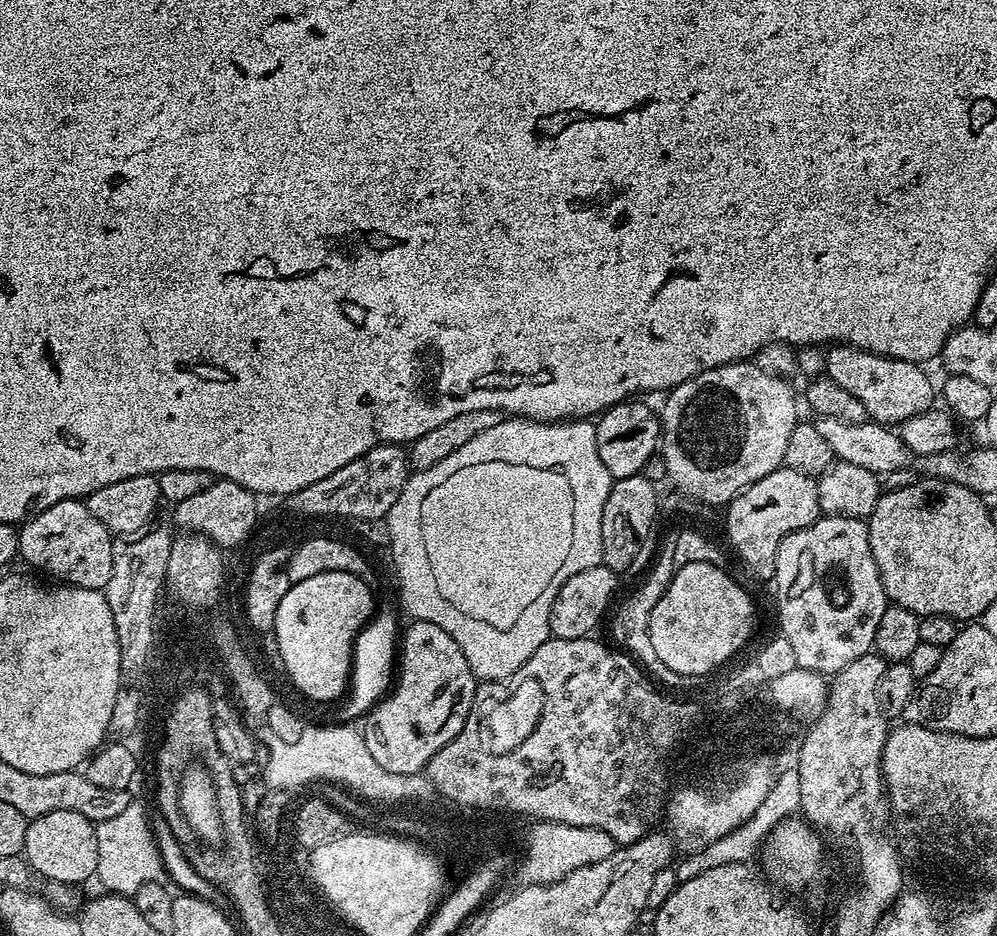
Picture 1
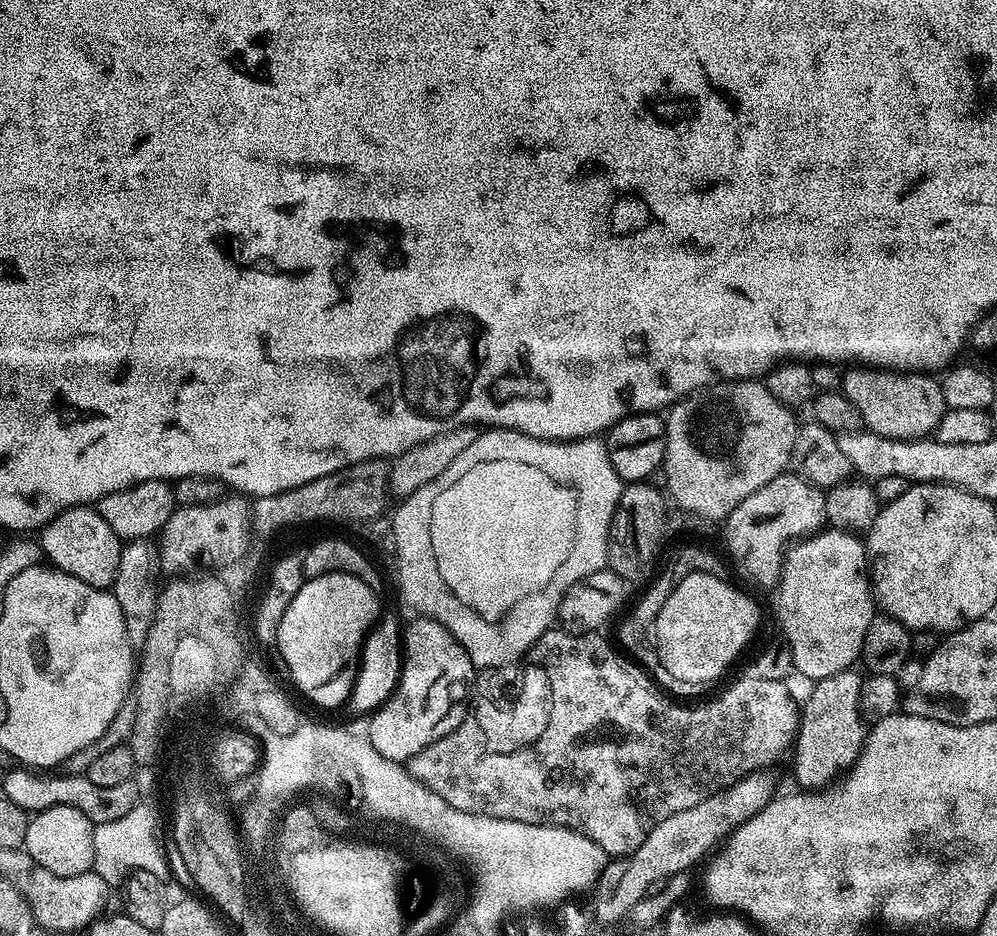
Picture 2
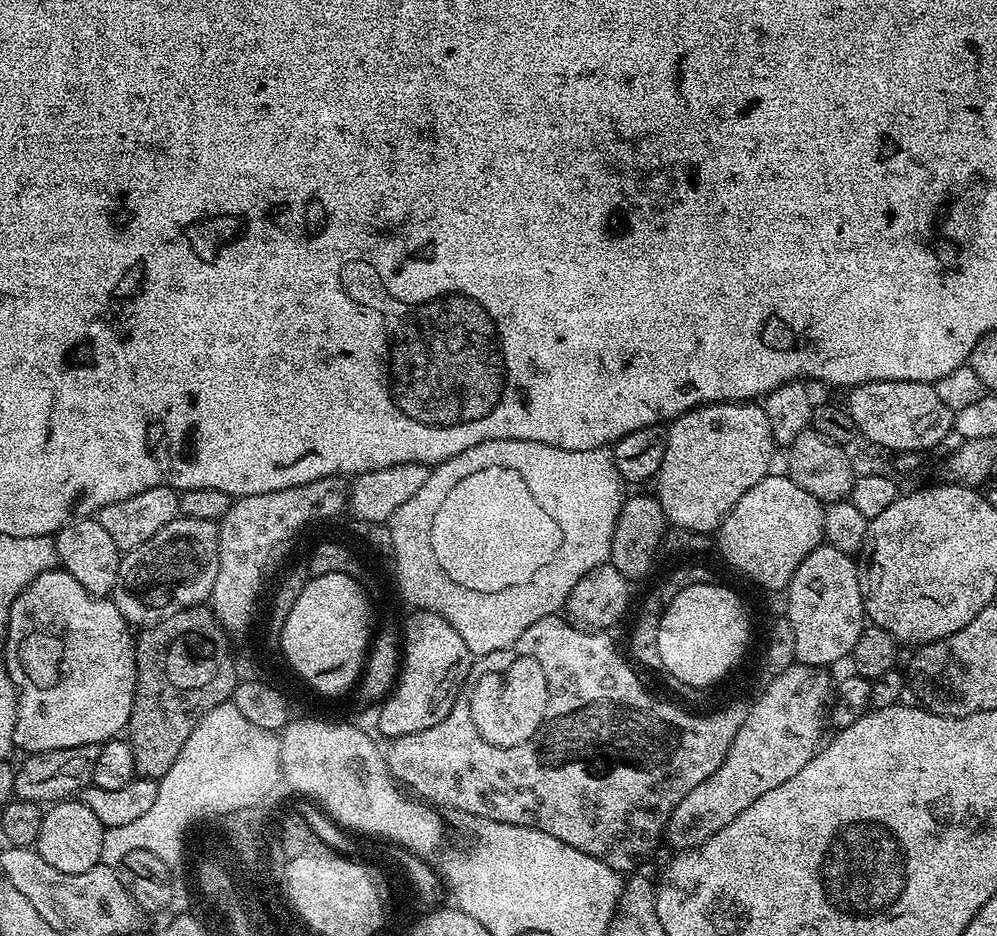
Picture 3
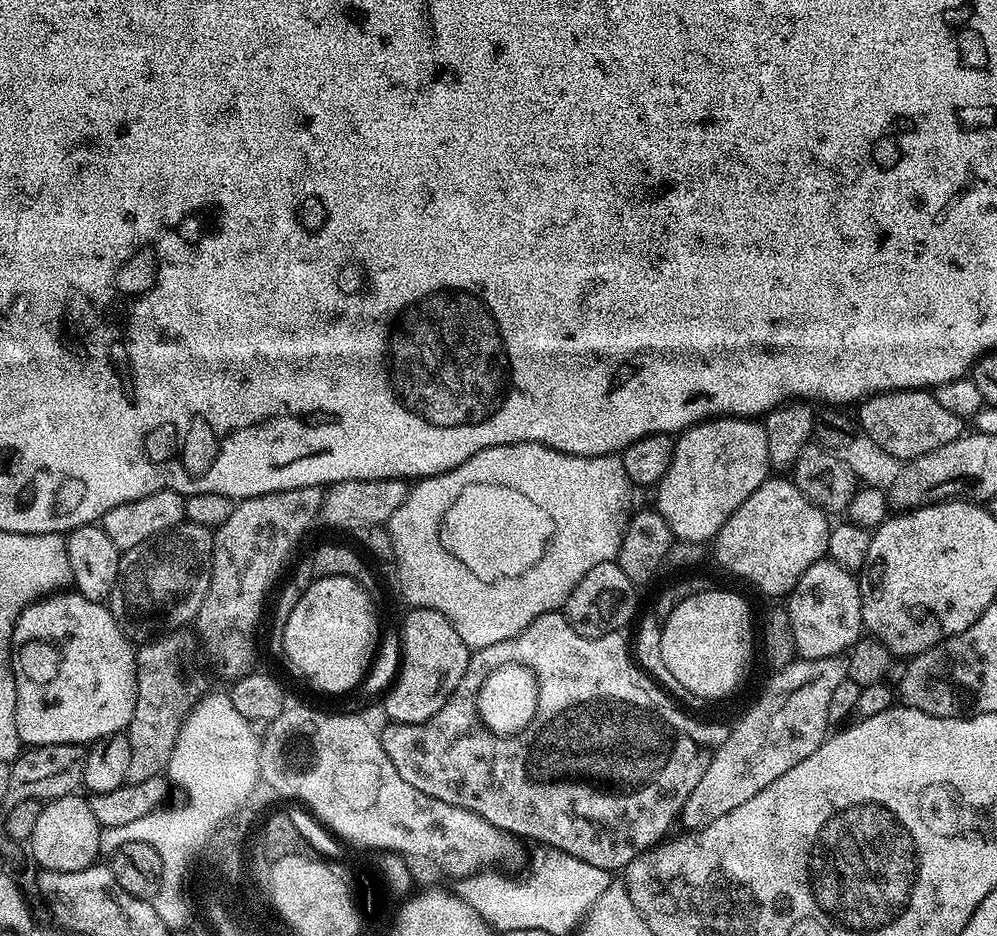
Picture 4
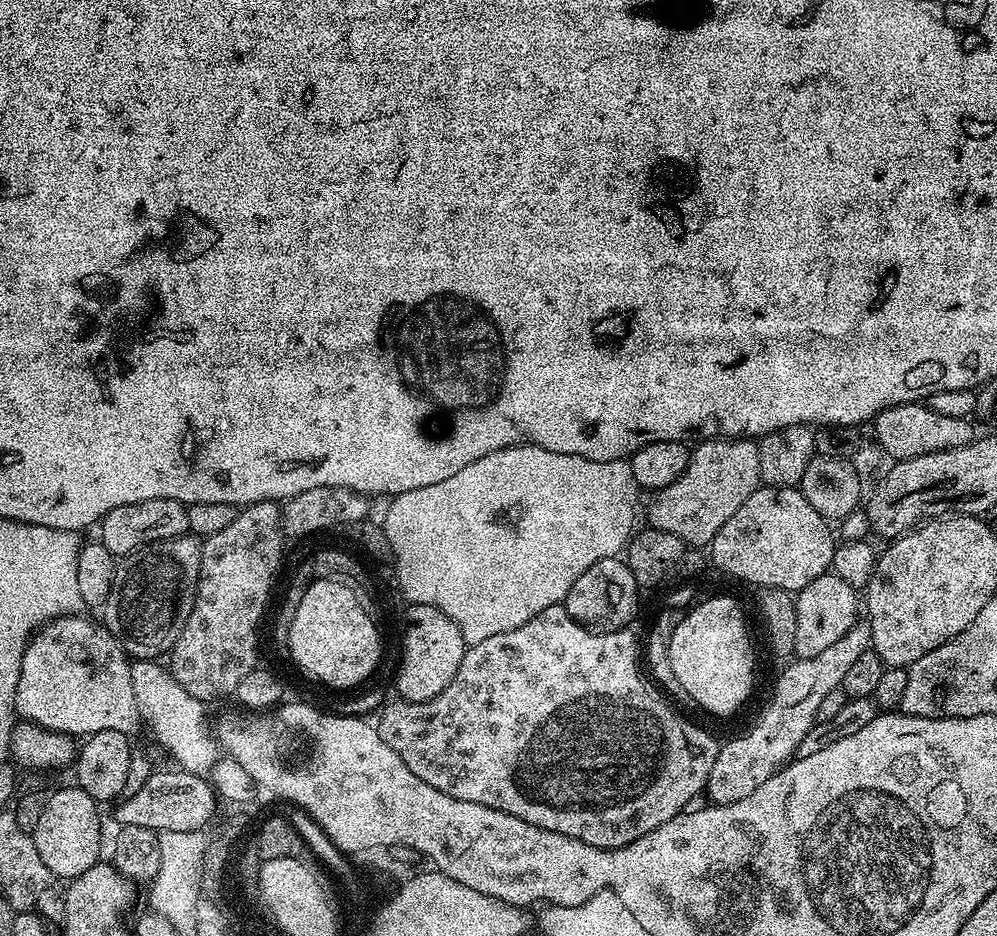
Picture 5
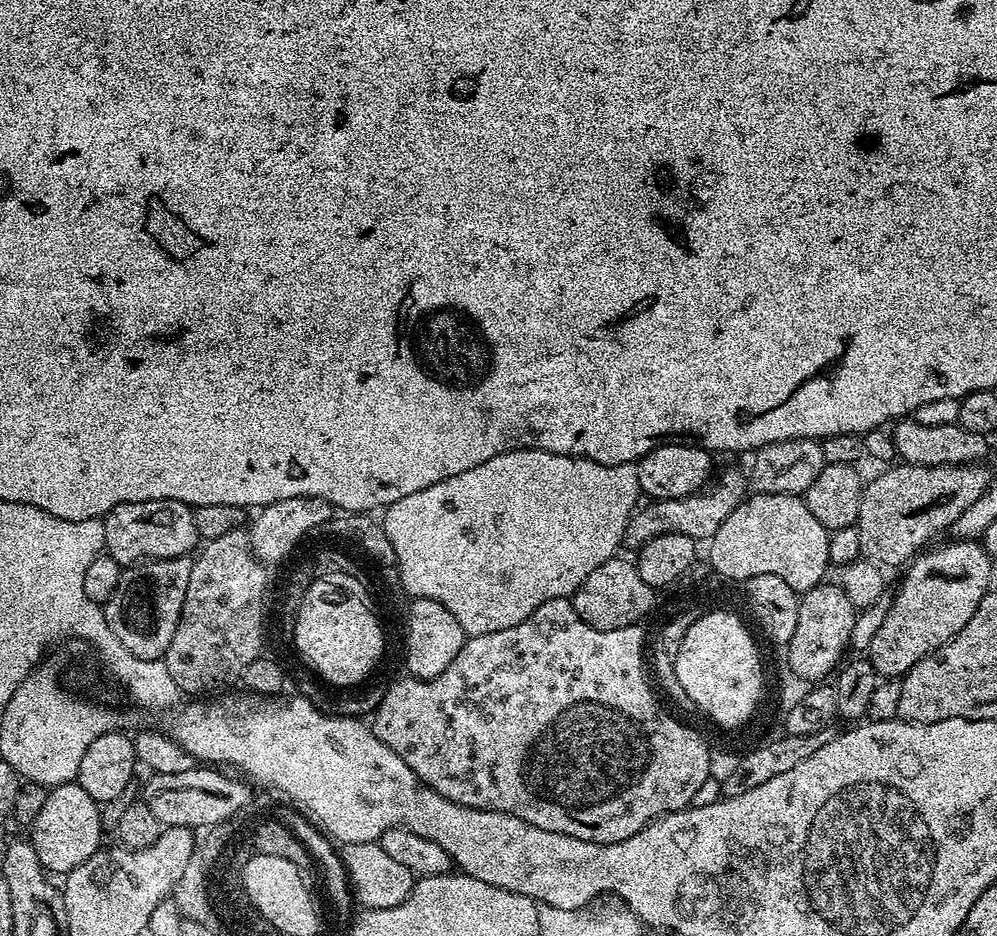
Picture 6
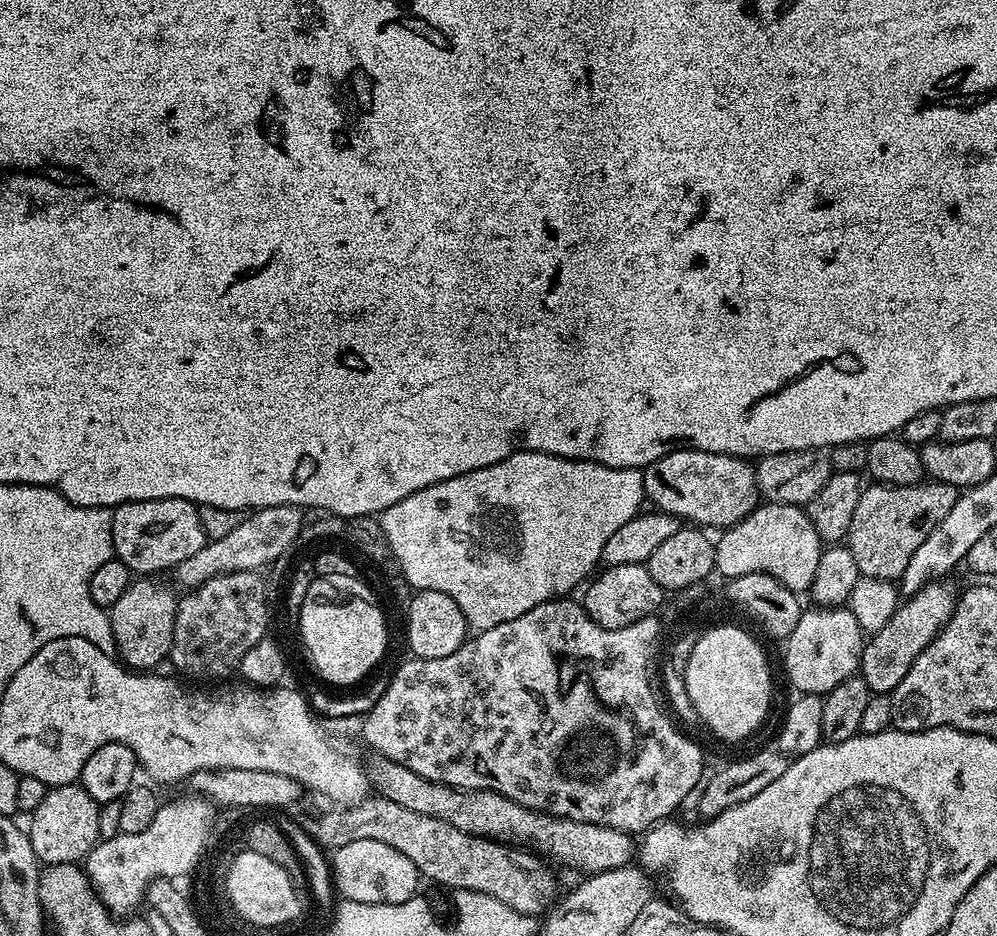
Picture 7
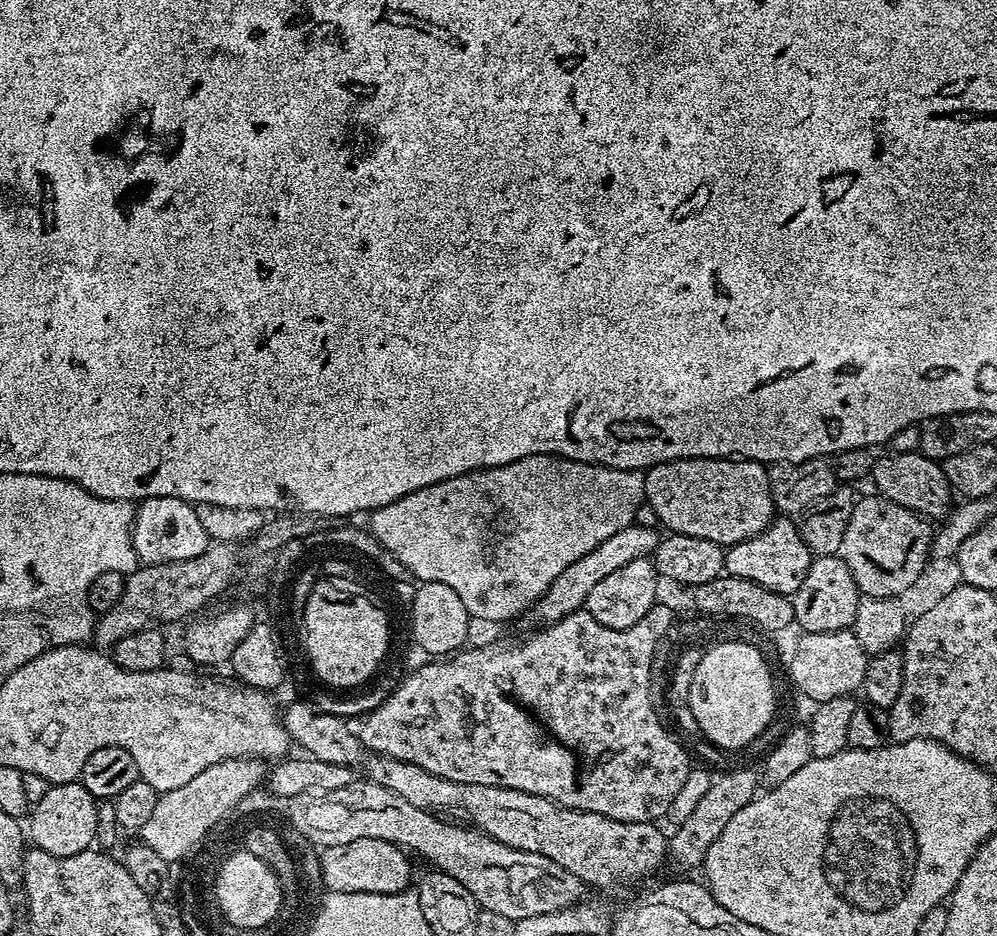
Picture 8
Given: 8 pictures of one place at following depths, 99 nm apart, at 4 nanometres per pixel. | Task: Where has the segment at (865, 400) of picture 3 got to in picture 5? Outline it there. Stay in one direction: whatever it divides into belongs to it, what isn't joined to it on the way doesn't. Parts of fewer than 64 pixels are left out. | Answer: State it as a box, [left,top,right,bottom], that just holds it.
[875,403,974,461]

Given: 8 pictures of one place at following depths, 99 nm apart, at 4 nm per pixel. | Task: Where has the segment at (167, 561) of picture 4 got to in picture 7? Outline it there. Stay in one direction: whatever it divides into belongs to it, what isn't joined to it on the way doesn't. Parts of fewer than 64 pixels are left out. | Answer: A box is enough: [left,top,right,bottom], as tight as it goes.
[108,578,177,670]

